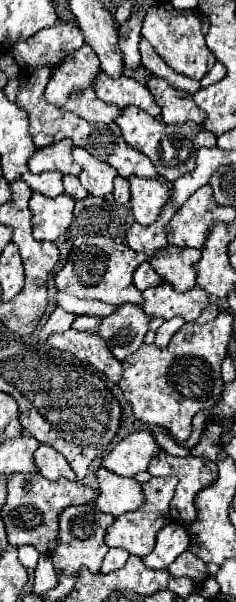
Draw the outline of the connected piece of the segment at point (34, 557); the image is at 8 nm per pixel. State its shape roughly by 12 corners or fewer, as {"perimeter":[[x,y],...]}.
{"perimeter":[[32,546],[18,550],[20,562],[34,570],[40,554]]}

